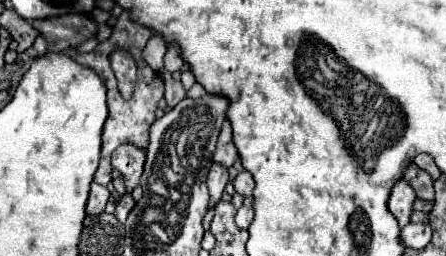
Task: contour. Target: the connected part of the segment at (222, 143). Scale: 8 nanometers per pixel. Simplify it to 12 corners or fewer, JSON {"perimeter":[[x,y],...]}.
{"perimeter":[[231,123],[219,133],[213,161],[231,167],[239,155],[231,141]]}

